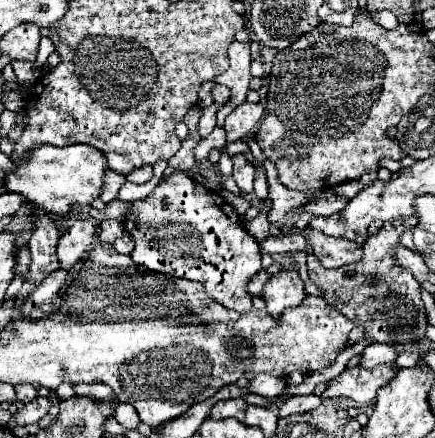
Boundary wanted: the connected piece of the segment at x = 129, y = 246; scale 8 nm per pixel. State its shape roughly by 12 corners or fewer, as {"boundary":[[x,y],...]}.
{"boundary":[[126,233],[116,239],[114,249],[130,255],[134,249],[132,237]]}

